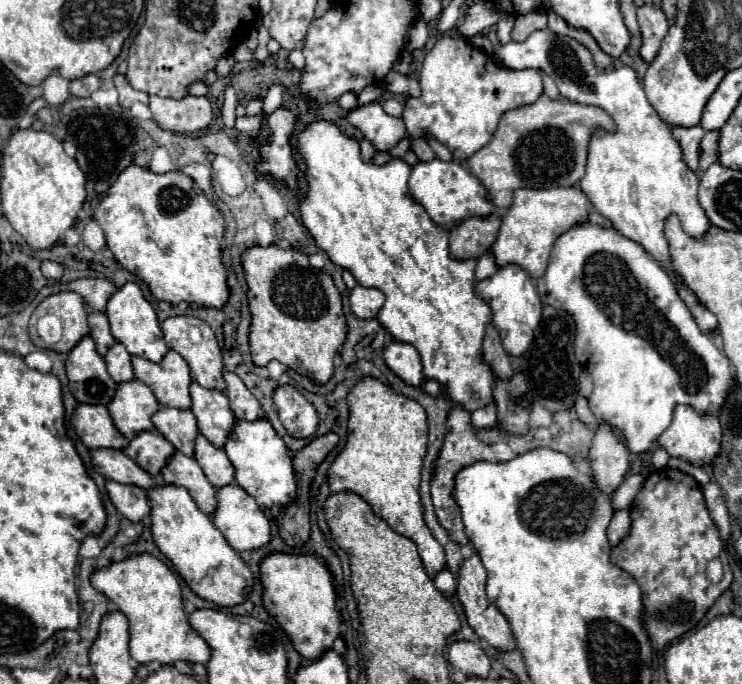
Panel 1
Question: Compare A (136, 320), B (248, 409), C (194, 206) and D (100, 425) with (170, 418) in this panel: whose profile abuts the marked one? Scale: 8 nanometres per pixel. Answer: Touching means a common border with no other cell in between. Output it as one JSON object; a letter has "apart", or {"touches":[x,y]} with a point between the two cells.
{"A":"apart","B":"apart","C":"apart","D":"apart"}

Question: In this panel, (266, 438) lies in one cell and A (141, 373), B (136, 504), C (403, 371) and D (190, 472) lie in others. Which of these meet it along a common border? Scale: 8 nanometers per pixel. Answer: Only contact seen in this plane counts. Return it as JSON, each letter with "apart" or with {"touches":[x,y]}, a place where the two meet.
{"A":"apart","B":"apart","C":"apart","D":"apart"}

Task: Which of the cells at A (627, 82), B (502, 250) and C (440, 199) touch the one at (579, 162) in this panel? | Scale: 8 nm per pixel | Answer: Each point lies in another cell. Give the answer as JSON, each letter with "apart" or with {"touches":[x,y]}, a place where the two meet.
{"A":{"touches":[592,129]},"B":{"touches":[537,188]},"C":{"touches":[481,185]}}

